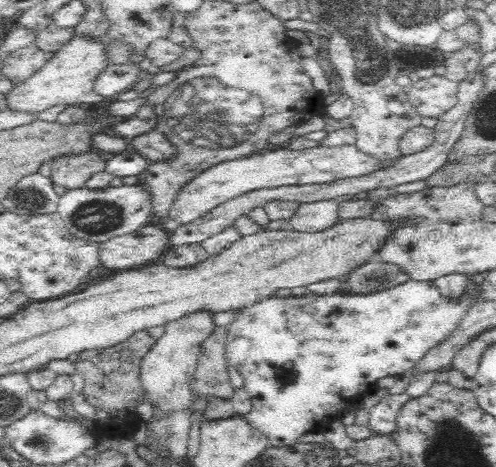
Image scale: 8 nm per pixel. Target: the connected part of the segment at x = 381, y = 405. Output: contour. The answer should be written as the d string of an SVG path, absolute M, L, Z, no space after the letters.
M404 391L400 394L389 394L381 398L369 410L369 427L375 434L389 435L396 427L398 412L410 396Z

